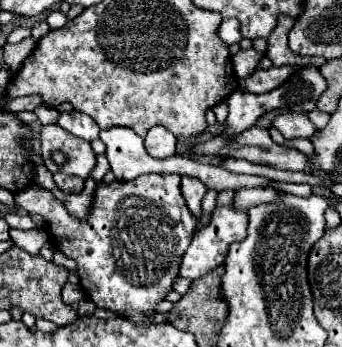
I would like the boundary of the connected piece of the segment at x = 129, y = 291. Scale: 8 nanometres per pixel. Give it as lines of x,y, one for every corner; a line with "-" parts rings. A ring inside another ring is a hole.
144,175
136,181
98,183
88,221
70,217
66,207
38,185
16,193
16,205
26,213
44,217
52,245
78,263
80,287
96,307
136,323
152,323
148,315
154,315
154,305
172,289
198,223
184,203
178,175

